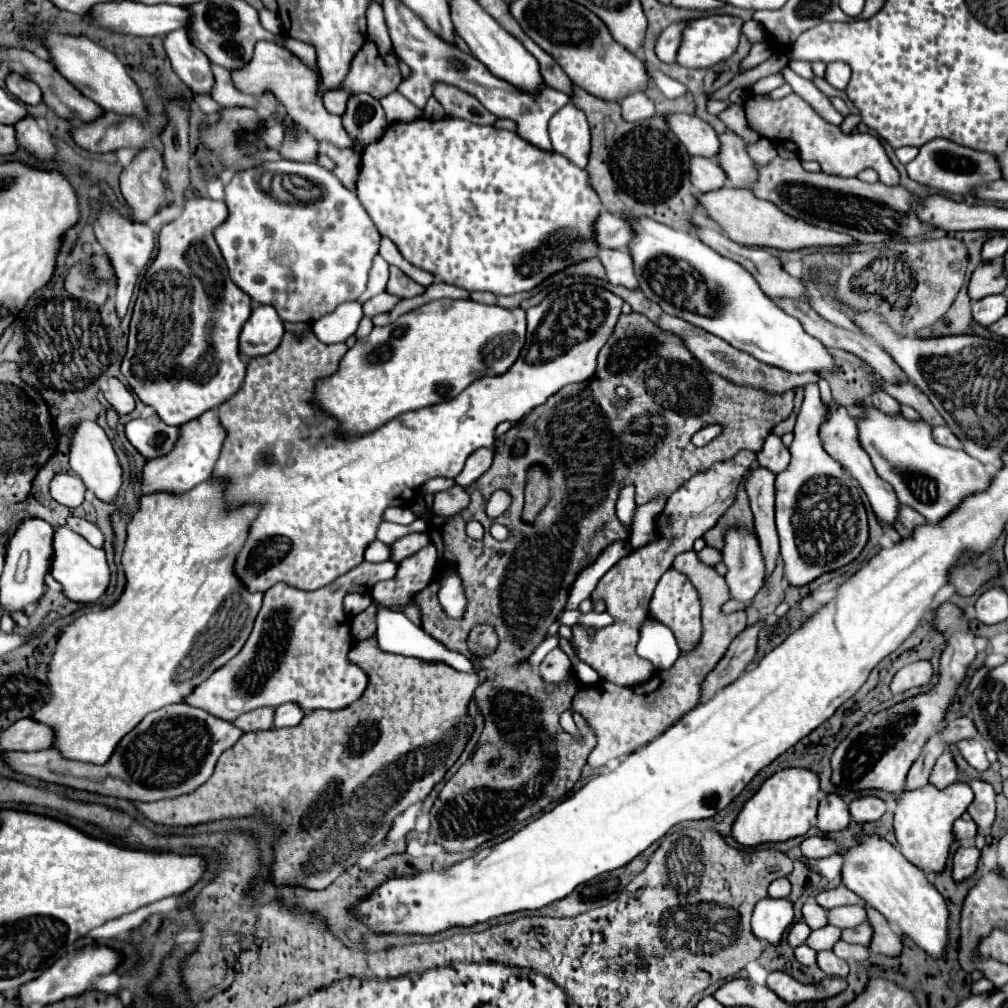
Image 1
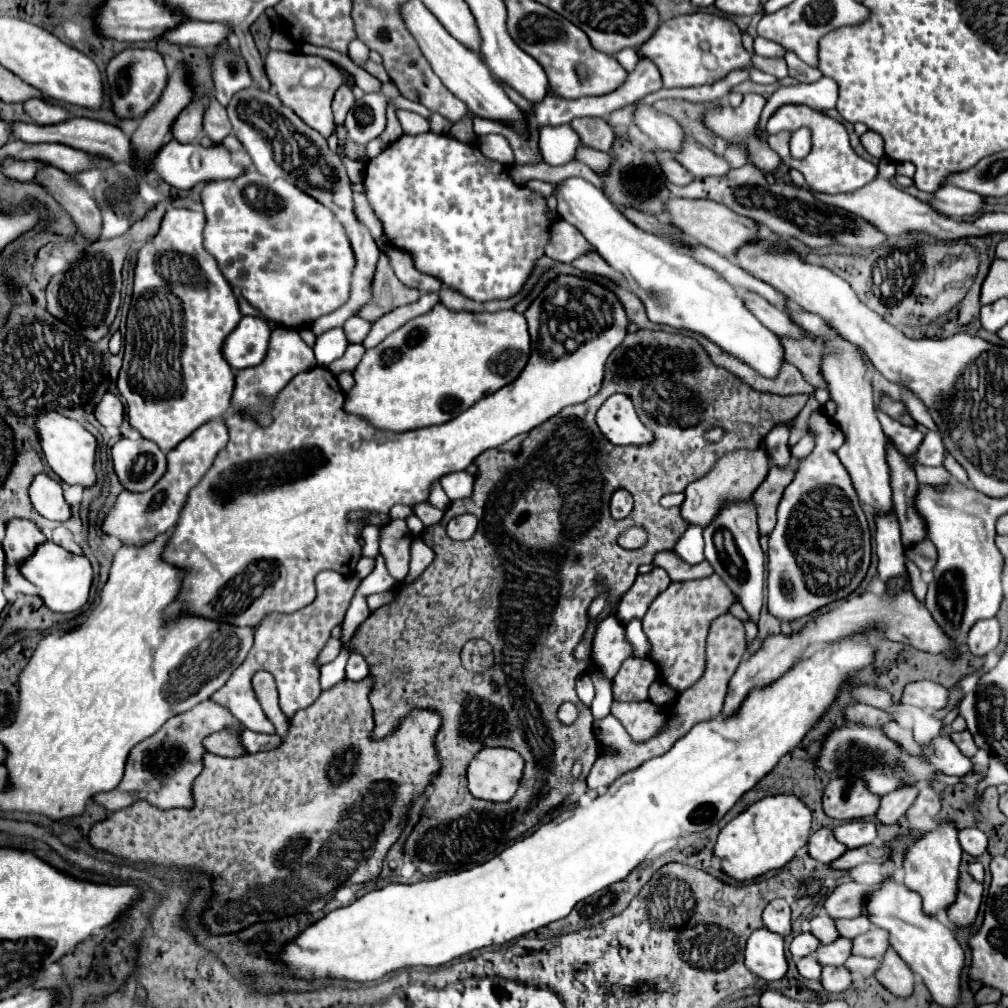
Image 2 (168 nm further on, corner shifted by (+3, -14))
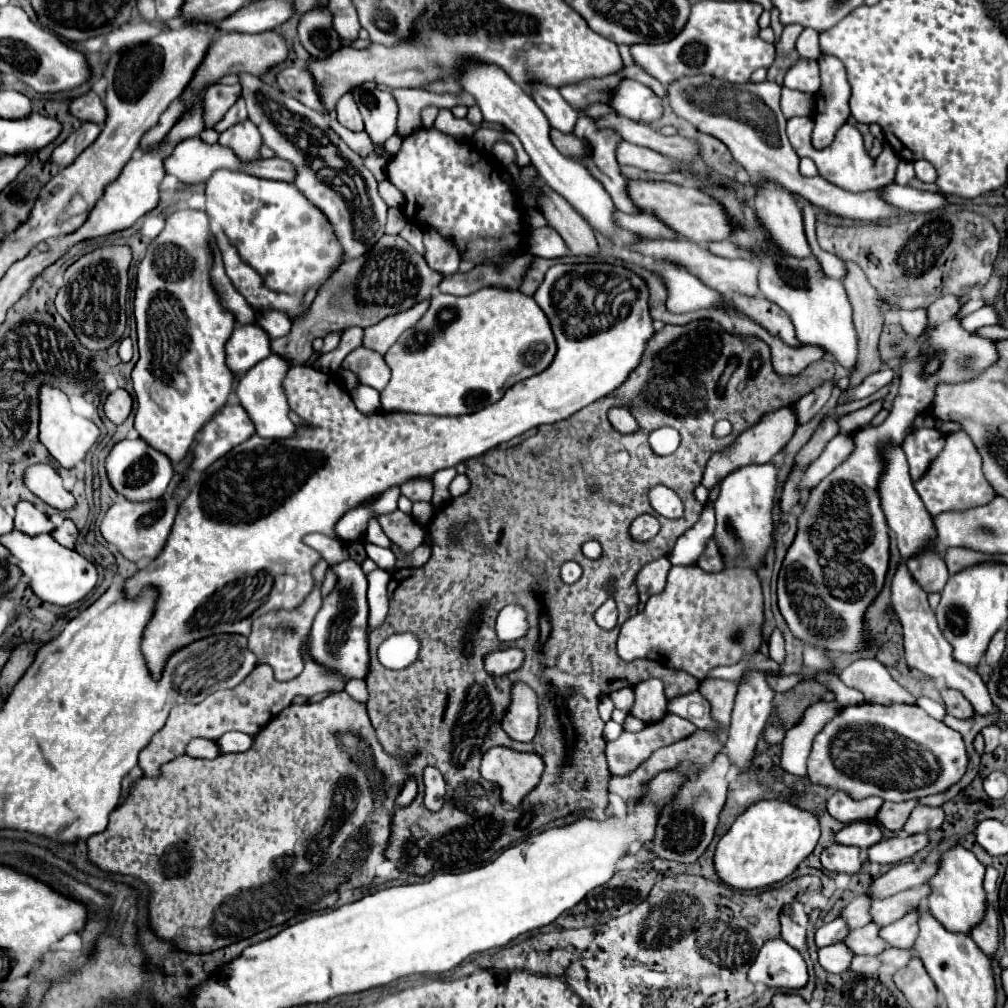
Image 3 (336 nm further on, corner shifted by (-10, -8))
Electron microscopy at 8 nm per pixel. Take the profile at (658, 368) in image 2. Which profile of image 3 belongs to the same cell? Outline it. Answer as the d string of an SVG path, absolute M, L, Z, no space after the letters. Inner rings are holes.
M697 320L687 326L663 326L647 342L639 366L633 370L633 374L627 376L627 380L617 390L585 406L583 410L569 416L567 420L541 426L535 436L523 440L519 446L505 450L493 448L465 462L467 476L471 480L469 492L459 498L453 498L429 522L433 536L433 548L431 548L433 554L429 562L421 568L399 568L391 574L391 582L387 588L389 594L387 620L381 628L369 634L371 662L369 662L369 674L365 678L369 690L369 700L367 700L369 718L385 752L403 754L403 758L415 754L409 760L409 770L413 770L419 786L417 798L407 808L397 810L393 816L393 834L385 852L389 860L393 860L399 868L411 870L413 874L419 876L427 876L429 872L465 870L495 858L495 854L509 848L515 840L529 836L535 828L541 828L551 820L567 816L569 812L589 810L589 808L605 810L607 780L611 772L605 762L605 738L603 738L605 722L597 714L599 698L625 686L633 688L637 682L647 678L663 680L667 700L695 692L699 688L699 680L683 670L669 670L653 660L623 662L617 656L615 640L619 626L627 618L637 614L635 606L639 606L639 590L635 578L641 566L667 556L673 550L677 538L699 520L703 506L693 498L693 490L701 482L705 464L713 456L713 452L719 452L725 446L729 446L743 430L755 426L765 414L795 404L801 396L809 394L823 382L831 380L833 372L835 372L833 362L819 360L813 366L809 366L805 374L797 378L781 378L779 374L775 374L771 366L769 346L765 346L765 342L757 338L737 338L721 330L721 326L717 326L711 320ZM689 348L691 348L691 356L689 356ZM733 356L741 360L743 366L739 368L747 370L749 364L749 388L743 386L747 384L747 378L743 378L741 372L737 372L727 382L727 388L719 392L717 390L719 376L723 374L729 358ZM619 404L629 406L633 416L639 420L641 430L637 434L623 436L609 424L607 410ZM721 418L727 418L733 424L733 432L727 438L713 436L713 426ZM661 426L671 426L681 434L681 446L671 456L657 456L647 444L647 432ZM595 444L613 444L619 446L619 452L615 452L613 448L611 460L603 462L601 458L591 458L591 450L595 450ZM623 448L627 450L627 458L623 458L621 454ZM659 484L669 486L683 500L685 514L681 518L669 520L659 516L651 508L647 494L651 488ZM639 514L655 514L655 518L659 518L661 530L655 536L655 540L635 544L633 538L629 536L629 524ZM459 524L463 524L459 536L451 538L449 536L451 528ZM587 540L597 540L603 546L603 554L599 560L589 560L579 552L579 546L583 546L583 542ZM567 560L579 560L583 566L583 576L575 584L565 584L559 576L559 568ZM609 578L617 578L619 584L615 592L619 622L613 630L599 628L597 622L593 620L595 610L607 600L603 582ZM507 604L523 606L529 620L529 632L515 642L501 642L495 634L497 614ZM397 632L413 632L419 638L421 642L419 658L409 668L387 670L377 660L377 648L385 638ZM509 646L521 648L525 652L523 666L507 674L505 678L489 676L483 664L485 656ZM515 682L527 684L529 688L535 690L539 698L539 726L531 744L517 744L505 734L505 730L501 730L503 716L511 704L511 688ZM493 746L513 746L515 750L541 754L541 758L545 760L545 772L541 776L541 782L529 792L529 798L525 798L523 808L507 810L507 806L503 806L495 796L495 806L491 814L461 810L453 800L453 792L457 790L459 784L475 782L481 784L485 792L491 794L495 792L495 788L489 782L485 782L479 774L481 756L485 750ZM427 766L435 766L443 774L449 790L447 800L439 812L431 812L423 804L423 794L425 794L423 770ZM585 782L589 782L587 790L583 788ZM409 842L415 844L415 854L407 854L405 848Z

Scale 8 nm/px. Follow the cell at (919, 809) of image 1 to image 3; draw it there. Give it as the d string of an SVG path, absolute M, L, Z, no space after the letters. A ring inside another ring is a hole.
M961 844L951 846L941 854L939 870L933 878L927 880L927 886L931 888L927 896L929 912L951 932L969 932L985 914L987 898L983 890L983 876L985 866L975 858L971 850L967 850Z

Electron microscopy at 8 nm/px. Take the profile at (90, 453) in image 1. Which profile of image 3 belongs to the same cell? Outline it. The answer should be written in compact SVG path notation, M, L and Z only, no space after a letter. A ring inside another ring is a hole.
M43 386L41 396L39 396L39 440L47 446L49 454L67 470L75 468L81 464L91 450L91 446L99 440L101 430L87 418L77 416L75 412L69 412L69 398L53 388L53 386Z

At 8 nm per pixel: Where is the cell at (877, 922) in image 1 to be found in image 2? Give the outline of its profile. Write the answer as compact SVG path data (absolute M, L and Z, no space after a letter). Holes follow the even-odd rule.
M888 948L888 952L884 954L882 966L876 972L876 980L880 980L880 984L884 984L884 988L888 988L888 992L892 992L894 996L912 996L916 982L912 970L892 948Z

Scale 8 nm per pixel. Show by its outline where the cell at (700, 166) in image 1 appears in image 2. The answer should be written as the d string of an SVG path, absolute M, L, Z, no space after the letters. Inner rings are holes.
M670 158L660 160L658 168L660 168L660 172L664 172L664 178L670 180L672 184L688 184L694 178L682 164L678 164L676 160L670 160Z

